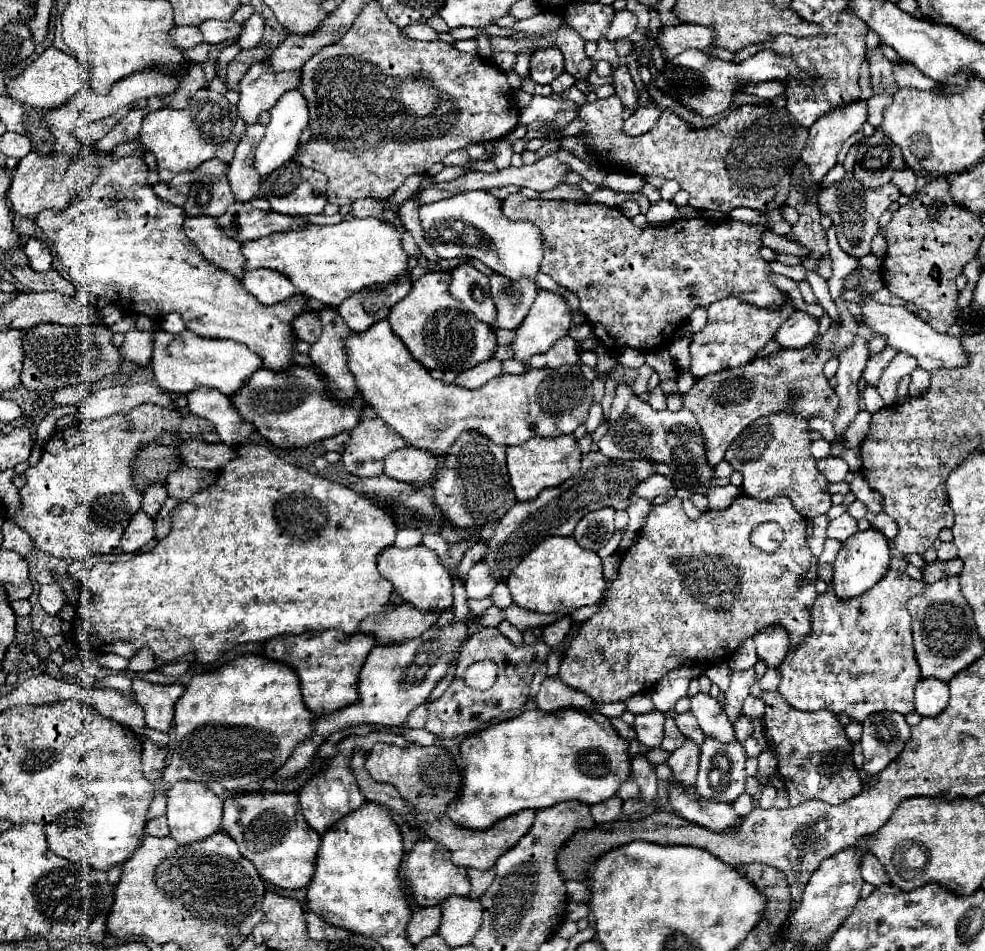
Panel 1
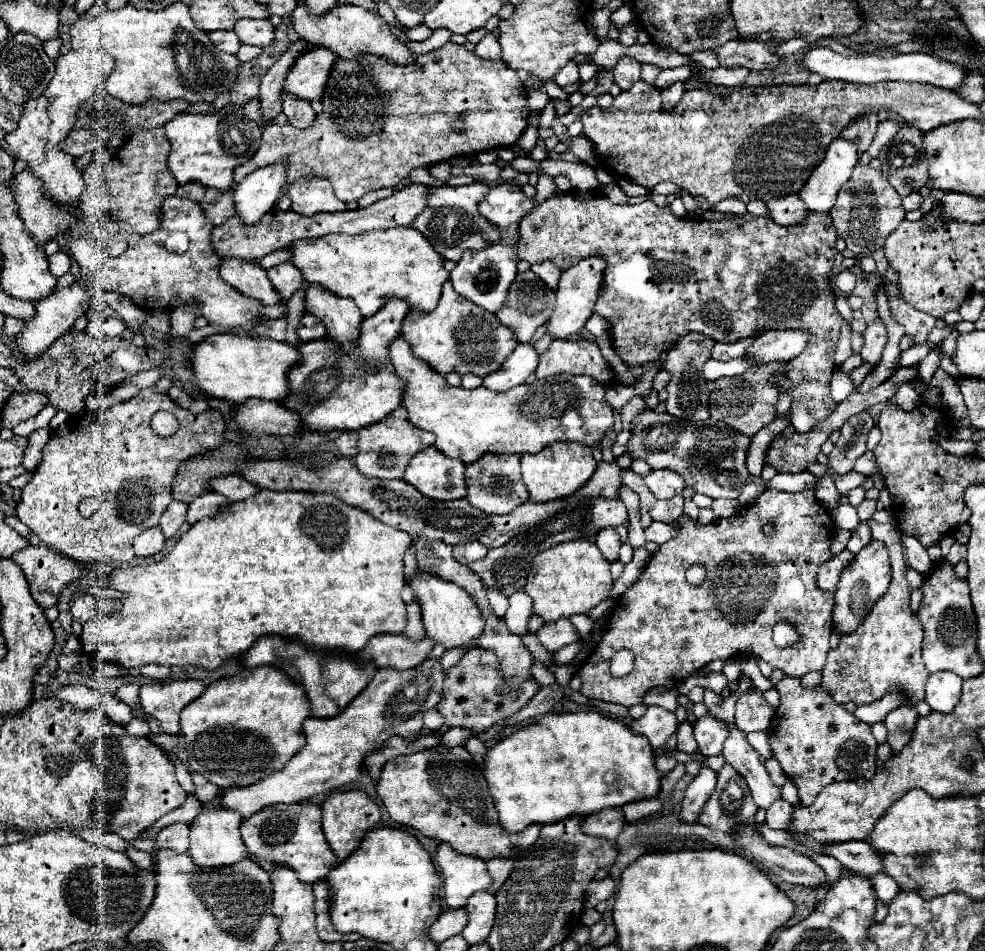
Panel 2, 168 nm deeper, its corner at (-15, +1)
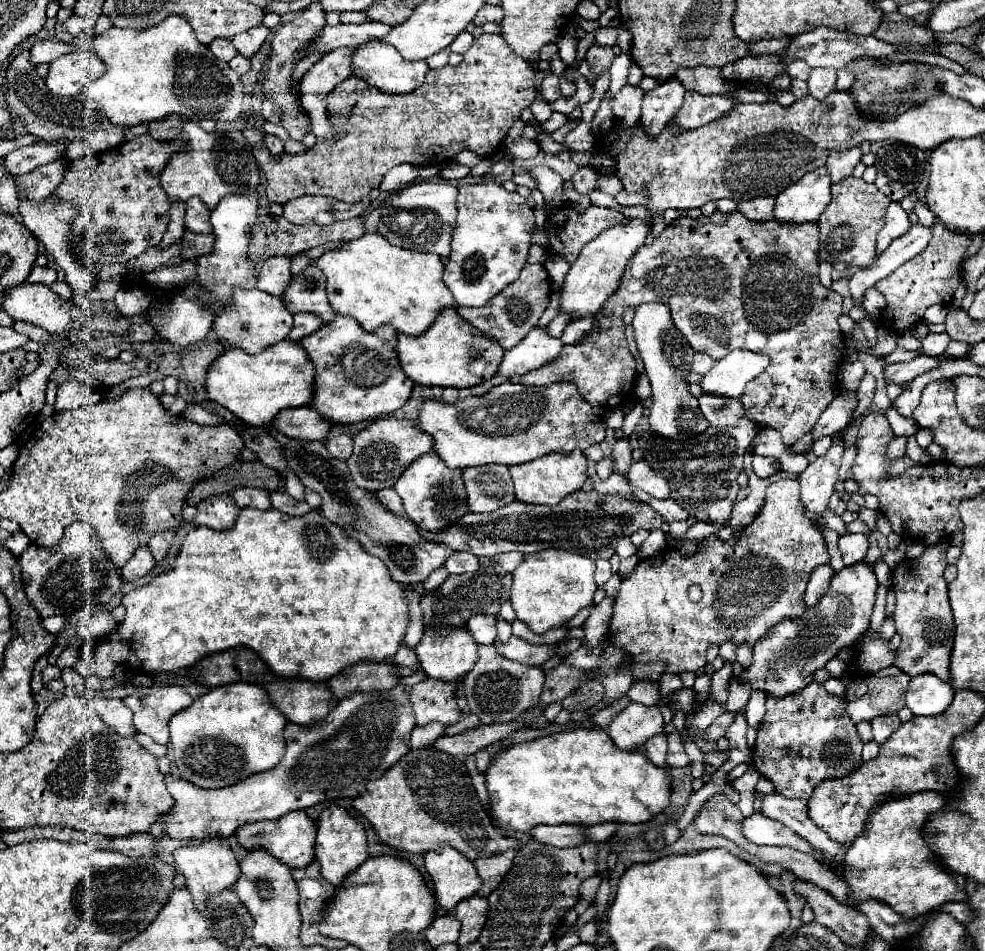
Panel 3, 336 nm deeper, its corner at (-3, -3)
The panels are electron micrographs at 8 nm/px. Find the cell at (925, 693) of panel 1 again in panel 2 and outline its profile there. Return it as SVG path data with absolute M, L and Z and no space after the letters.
M940 671L928 677L924 701L932 707L932 711L950 713L960 701L960 691L962 691L962 679L956 677L956 673Z

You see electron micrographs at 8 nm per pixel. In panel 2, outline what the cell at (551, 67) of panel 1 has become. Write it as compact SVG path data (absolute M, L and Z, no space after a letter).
M568 61L568 65L564 65L552 79L556 85L560 87L566 87L566 85L572 85L572 83L578 83L580 81L580 75L578 75L578 63L576 61Z

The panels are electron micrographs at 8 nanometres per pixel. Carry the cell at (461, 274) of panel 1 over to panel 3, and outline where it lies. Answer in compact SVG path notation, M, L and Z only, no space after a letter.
M494 181L458 185L458 217L452 231L452 253L446 263L444 283L458 307L482 307L504 287L514 283L528 261L534 231L534 213L526 199Z

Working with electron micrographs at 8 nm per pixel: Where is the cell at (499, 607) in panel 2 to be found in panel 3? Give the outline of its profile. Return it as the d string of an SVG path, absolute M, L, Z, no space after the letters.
M476 615L472 617L472 621L468 621L466 629L472 633L474 641L478 645L492 645L496 639L496 619L494 615Z

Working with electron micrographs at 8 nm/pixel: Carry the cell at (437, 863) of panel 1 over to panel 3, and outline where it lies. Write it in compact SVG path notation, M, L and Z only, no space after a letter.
M442 845L438 851L426 853L424 865L434 883L434 897L446 911L452 911L482 885L474 863L454 847Z

